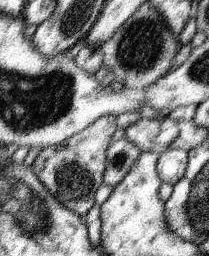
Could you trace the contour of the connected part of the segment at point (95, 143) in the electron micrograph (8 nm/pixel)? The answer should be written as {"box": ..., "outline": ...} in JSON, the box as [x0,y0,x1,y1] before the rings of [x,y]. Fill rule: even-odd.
{"box":[32,115,116,220],"outline":[[[114,115],[99,117],[86,129],[79,131],[58,145],[42,148],[33,162],[32,169],[46,189],[70,211],[76,212],[85,220],[94,206],[94,193],[102,185],[102,175],[107,169],[107,151],[110,137],[116,131]]]}

